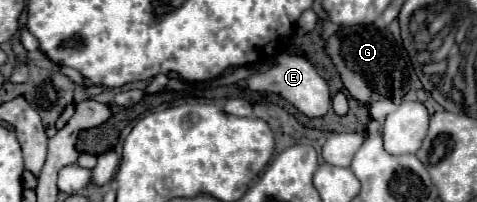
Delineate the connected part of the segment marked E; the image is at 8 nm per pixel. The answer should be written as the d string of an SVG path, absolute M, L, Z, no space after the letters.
M281 53L277 55L275 63L263 66L267 71L263 73L253 73L247 79L247 85L251 91L273 91L279 93L283 99L287 99L289 103L293 103L303 115L315 119L315 117L323 117L327 113L327 109L331 107L331 95L329 95L329 87L327 81L315 71L315 67L299 55L289 55L289 53Z

